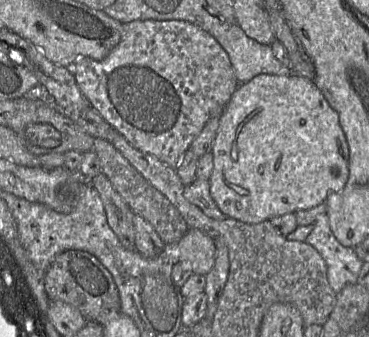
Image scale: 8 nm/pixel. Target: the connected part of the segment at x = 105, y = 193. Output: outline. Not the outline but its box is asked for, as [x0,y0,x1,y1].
[90,172,136,250]

